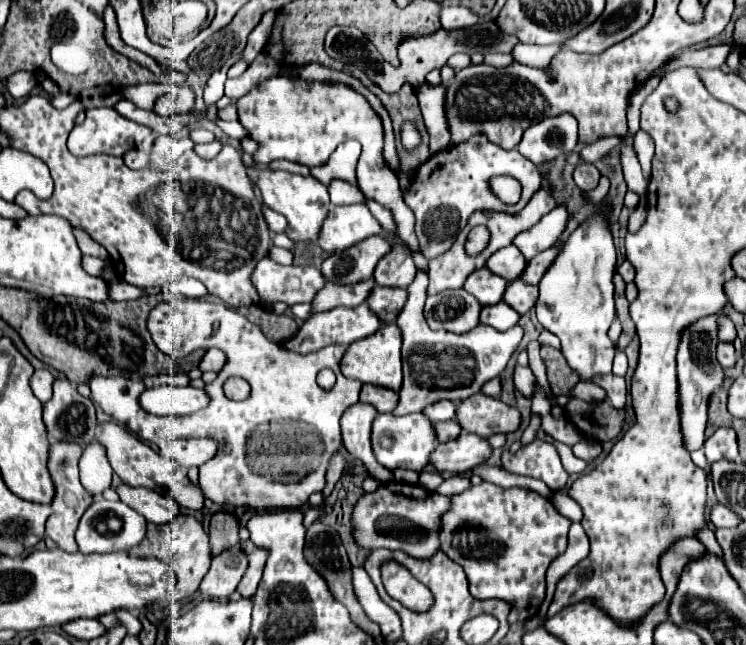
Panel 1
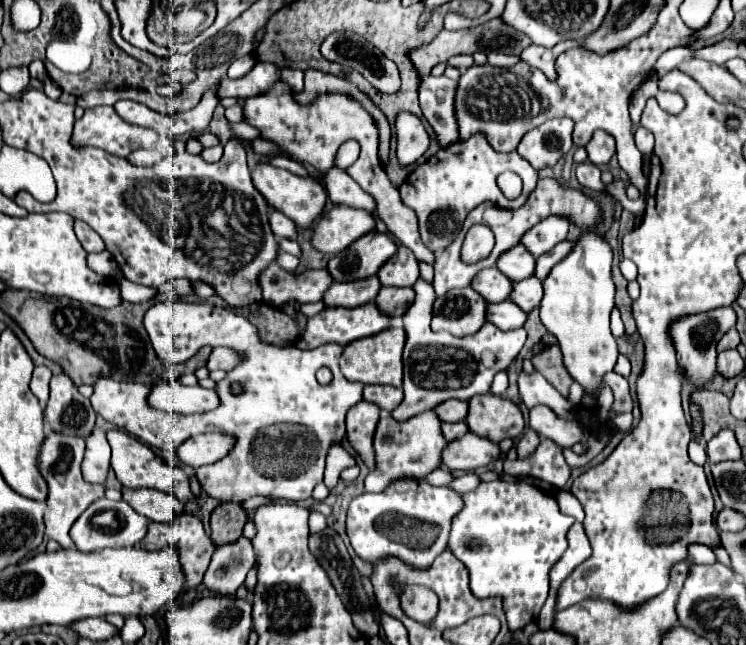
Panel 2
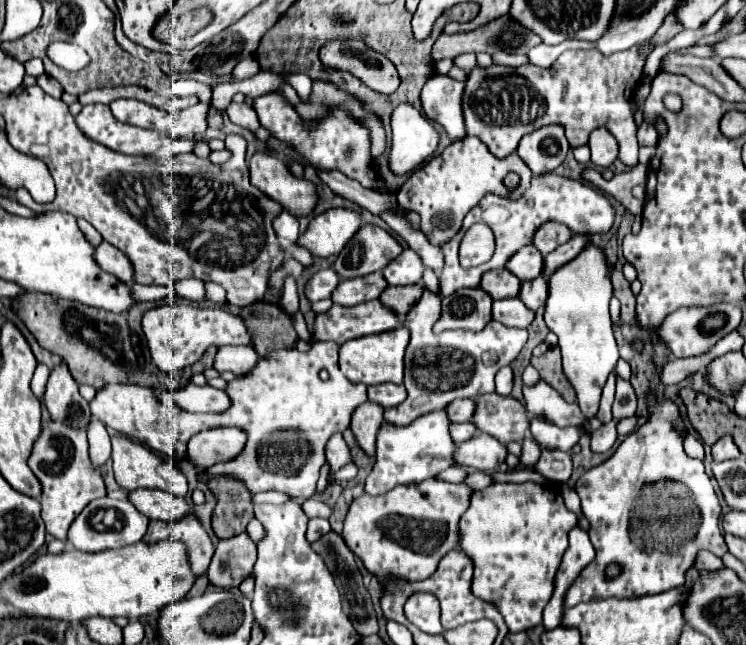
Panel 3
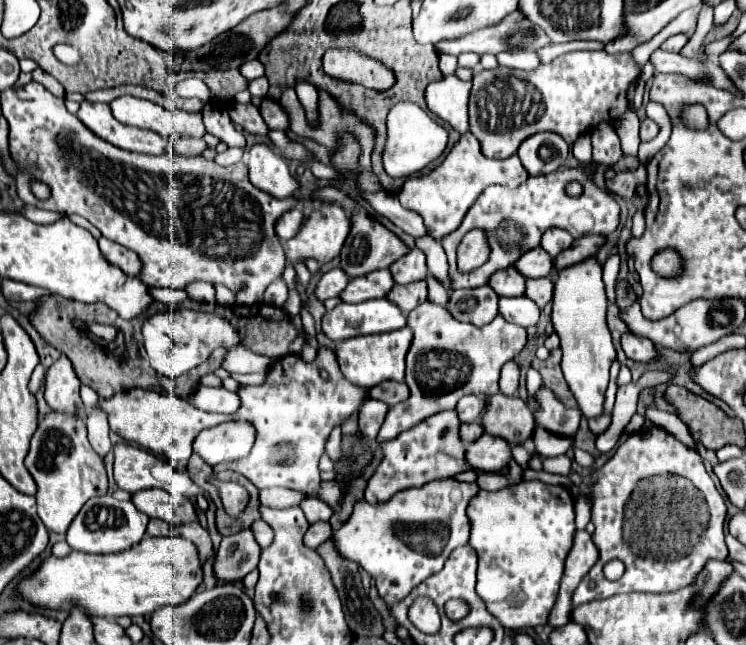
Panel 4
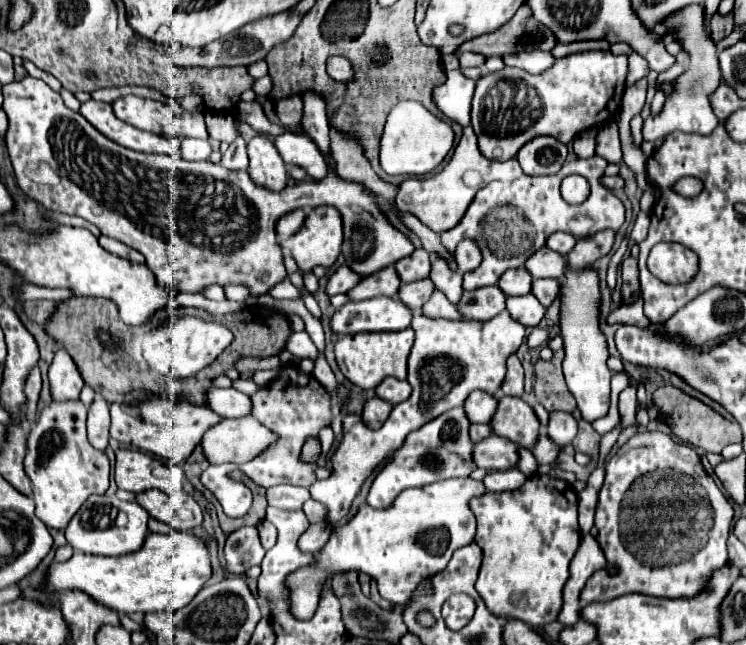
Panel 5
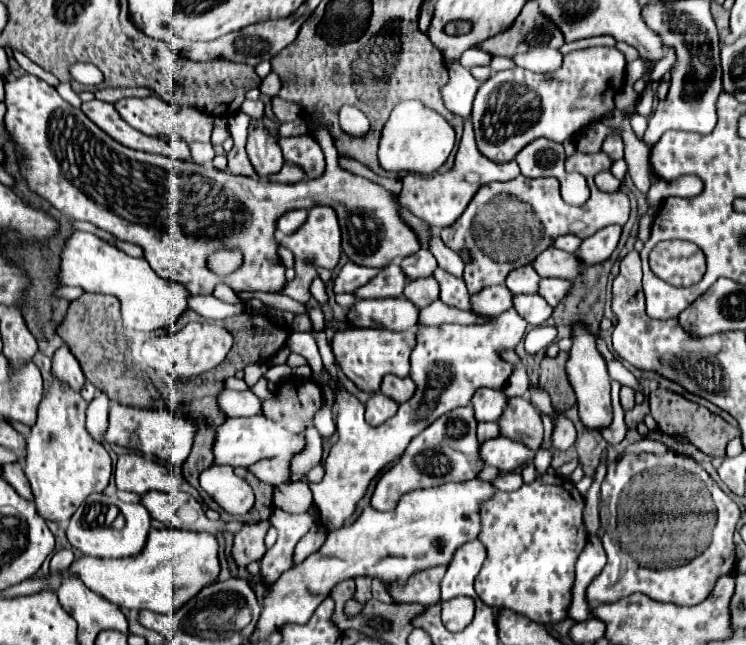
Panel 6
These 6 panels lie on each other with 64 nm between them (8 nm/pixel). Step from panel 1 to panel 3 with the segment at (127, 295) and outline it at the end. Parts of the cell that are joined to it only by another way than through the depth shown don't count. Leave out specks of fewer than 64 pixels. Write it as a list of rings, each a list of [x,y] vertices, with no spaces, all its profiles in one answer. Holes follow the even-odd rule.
[[[128,282],[126,286],[130,286],[132,290],[132,298],[138,298],[138,302],[152,302],[152,300],[160,300],[160,298],[168,298],[174,294],[174,290],[170,290],[168,286],[140,286],[136,282]]]

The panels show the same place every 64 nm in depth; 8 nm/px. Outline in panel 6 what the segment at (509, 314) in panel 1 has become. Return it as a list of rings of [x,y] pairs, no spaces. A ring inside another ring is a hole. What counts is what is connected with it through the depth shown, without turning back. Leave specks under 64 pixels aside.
[[[538,294],[514,296],[512,302],[514,302],[514,310],[532,326],[540,326],[552,314],[552,306],[548,306],[544,298],[540,298]]]

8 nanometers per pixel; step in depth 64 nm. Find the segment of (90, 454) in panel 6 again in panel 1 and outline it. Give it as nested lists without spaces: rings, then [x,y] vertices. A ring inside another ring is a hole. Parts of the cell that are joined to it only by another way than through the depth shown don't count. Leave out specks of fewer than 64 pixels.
[[[58,442],[50,446],[50,460],[48,460],[48,468],[56,486],[56,496],[52,500],[52,516],[46,522],[46,534],[58,544],[58,548],[62,548],[64,552],[78,552],[76,546],[76,526],[82,518],[82,514],[86,512],[86,508],[92,504],[92,496],[82,488],[80,480],[78,480],[78,460],[82,456],[82,448],[78,444],[72,442]]]

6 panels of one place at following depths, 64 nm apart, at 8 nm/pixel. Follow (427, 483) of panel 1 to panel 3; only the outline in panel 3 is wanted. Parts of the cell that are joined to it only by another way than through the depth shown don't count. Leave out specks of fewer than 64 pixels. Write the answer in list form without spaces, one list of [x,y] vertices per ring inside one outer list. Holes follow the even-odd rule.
[[[453,466],[443,471],[437,476],[438,479],[448,481],[450,483],[461,483],[468,476],[469,470],[463,466]]]

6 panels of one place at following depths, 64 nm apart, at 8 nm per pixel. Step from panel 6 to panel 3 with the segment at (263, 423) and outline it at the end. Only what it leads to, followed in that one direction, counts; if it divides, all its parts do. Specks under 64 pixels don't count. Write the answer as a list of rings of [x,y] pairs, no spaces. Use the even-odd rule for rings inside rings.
[[[238,428],[204,430],[188,442],[186,460],[196,468],[210,468],[218,462],[234,458],[246,442],[246,434]]]

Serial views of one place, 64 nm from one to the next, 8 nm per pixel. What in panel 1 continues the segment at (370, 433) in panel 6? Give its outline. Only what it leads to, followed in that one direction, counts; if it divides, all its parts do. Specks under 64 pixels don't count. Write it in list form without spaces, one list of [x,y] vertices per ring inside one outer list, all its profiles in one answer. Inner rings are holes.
[[[418,270],[414,282],[406,288],[408,302],[398,314],[398,328],[402,330],[402,366],[404,366],[404,382],[400,388],[400,400],[392,414],[406,416],[412,412],[420,412],[428,404],[436,404],[440,400],[460,402],[476,392],[480,392],[482,384],[496,378],[508,364],[512,352],[518,348],[522,340],[522,328],[516,324],[504,332],[494,330],[492,326],[476,326],[468,334],[452,334],[452,332],[434,332],[428,328],[422,308],[426,300],[428,276]]]

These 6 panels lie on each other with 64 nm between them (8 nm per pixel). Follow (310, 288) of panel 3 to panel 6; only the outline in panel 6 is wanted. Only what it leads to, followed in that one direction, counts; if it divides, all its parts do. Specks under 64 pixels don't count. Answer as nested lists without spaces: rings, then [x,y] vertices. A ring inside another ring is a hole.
[[[346,262],[342,266],[342,270],[338,272],[338,276],[334,278],[334,294],[354,292],[356,288],[364,286],[376,274],[378,274],[378,270],[372,270],[372,268],[364,268],[364,266],[356,266],[352,262]]]

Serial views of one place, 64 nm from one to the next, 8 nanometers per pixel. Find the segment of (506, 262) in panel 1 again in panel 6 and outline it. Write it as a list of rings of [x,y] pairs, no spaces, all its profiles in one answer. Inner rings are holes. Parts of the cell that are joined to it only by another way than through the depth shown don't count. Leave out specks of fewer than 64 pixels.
[[[556,248],[544,250],[540,254],[540,258],[536,258],[536,262],[532,262],[532,266],[542,278],[574,280],[580,274],[580,262],[576,260],[576,256],[556,250]]]

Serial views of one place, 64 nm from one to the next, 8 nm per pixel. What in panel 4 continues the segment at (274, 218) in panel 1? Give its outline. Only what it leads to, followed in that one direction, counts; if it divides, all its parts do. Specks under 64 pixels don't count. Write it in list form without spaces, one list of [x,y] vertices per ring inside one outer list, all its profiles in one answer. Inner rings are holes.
[[[292,208],[288,212],[284,212],[278,222],[276,222],[276,234],[278,238],[282,240],[288,240],[288,238],[294,238],[296,232],[300,230],[302,226],[302,210],[300,208]]]

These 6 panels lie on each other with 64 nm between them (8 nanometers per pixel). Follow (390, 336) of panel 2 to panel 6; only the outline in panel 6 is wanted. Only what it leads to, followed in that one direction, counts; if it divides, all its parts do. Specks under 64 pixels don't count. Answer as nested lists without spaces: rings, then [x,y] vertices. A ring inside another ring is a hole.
[[[346,330],[338,332],[332,338],[332,352],[336,356],[336,362],[340,370],[362,390],[368,394],[378,392],[382,378],[386,374],[396,374],[400,378],[408,376],[410,372],[410,352],[416,344],[416,332],[406,330],[406,332],[388,332],[388,330]]]

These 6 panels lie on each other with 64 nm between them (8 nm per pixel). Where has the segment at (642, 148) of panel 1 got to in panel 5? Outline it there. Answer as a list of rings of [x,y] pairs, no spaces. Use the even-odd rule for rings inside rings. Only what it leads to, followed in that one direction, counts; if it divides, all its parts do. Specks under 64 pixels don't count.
[[[688,6],[676,14],[672,14],[666,22],[680,24],[676,36],[682,40],[682,48],[690,52],[688,68],[686,72],[673,81],[674,90],[666,98],[664,110],[660,116],[648,116],[642,126],[644,140],[656,140],[672,130],[682,132],[698,132],[698,134],[710,134],[718,126],[718,118],[714,116],[708,96],[718,88],[720,82],[720,68],[716,60],[716,48],[714,42],[704,38],[704,12],[700,6]]]

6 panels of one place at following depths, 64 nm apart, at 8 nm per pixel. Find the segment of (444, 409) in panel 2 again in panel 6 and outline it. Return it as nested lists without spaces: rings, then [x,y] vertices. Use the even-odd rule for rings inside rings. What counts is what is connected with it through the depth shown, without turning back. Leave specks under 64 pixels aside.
[[[480,388],[472,396],[472,408],[478,422],[496,422],[506,406],[506,396],[502,390]]]

